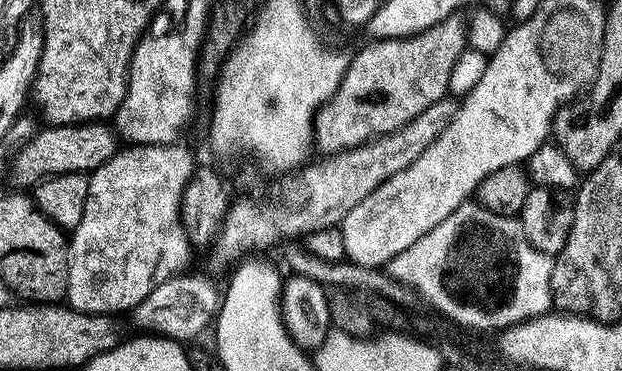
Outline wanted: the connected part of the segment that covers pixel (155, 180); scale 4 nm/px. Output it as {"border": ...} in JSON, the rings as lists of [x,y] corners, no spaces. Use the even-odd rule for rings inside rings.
{"border":[[[182,143],[172,145],[130,145],[119,148],[108,163],[89,174],[88,203],[84,219],[68,237],[68,291],[65,300],[69,308],[82,313],[107,315],[129,314],[147,297],[155,285],[170,277],[187,272],[192,242],[182,226],[180,205],[184,189],[196,168],[196,160]]]}

